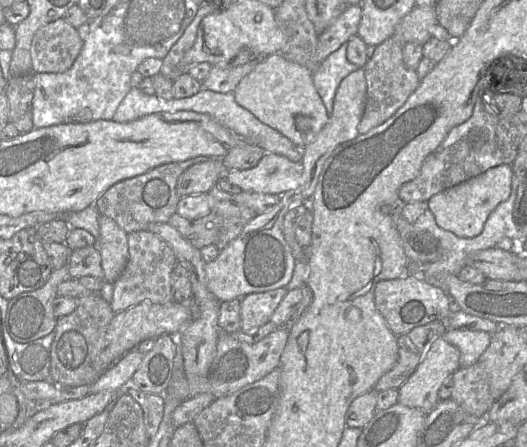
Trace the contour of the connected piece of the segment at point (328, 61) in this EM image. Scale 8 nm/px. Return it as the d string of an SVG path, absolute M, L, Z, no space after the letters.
M345 42L312 70L313 85L329 117L333 111L334 97L339 84L358 69L358 66L347 59L347 42Z

